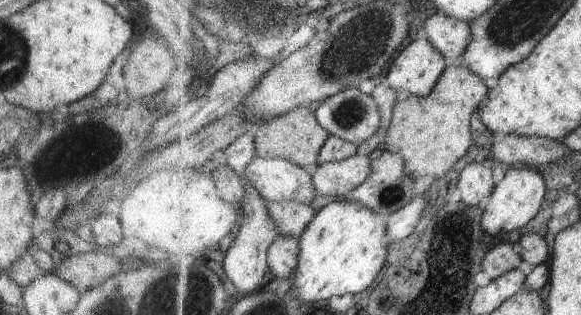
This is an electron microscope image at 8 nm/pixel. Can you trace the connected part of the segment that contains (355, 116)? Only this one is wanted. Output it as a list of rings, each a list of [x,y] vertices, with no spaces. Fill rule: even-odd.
[[[358,86],[347,87],[324,102],[315,106],[318,121],[330,136],[336,136],[347,142],[360,145],[362,141],[374,137],[380,129],[380,107],[370,94],[364,94]]]

